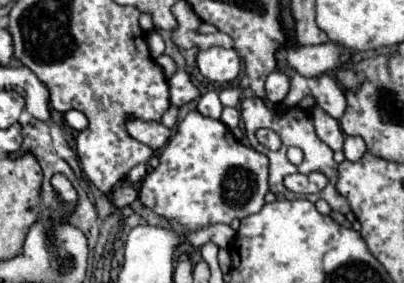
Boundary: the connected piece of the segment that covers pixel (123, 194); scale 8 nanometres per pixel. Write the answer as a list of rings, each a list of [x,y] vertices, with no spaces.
[[[120,186],[112,192],[112,196],[114,196],[114,204],[124,208],[124,206],[132,204],[138,198],[138,190],[134,186]]]

